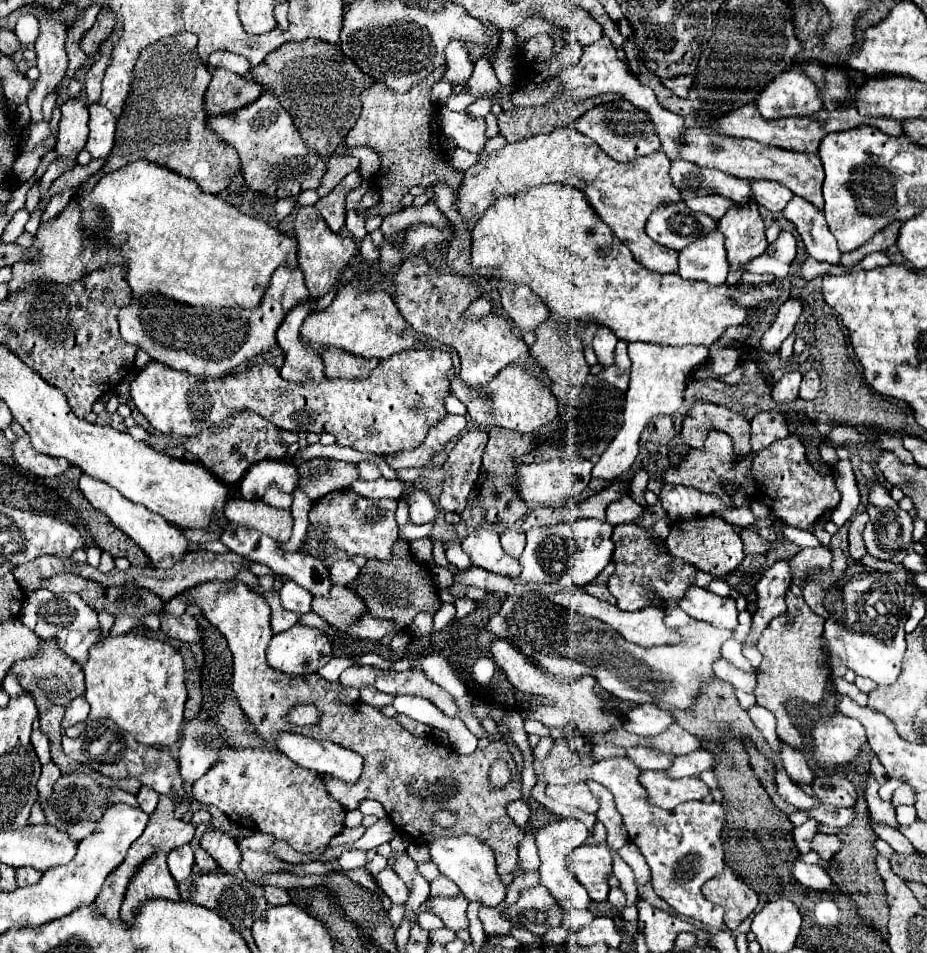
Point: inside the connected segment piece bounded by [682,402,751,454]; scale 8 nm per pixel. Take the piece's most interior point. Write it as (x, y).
(704, 417)

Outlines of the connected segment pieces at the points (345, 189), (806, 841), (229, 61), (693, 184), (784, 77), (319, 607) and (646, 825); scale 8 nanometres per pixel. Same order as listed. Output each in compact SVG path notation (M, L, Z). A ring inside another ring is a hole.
M358 170L350 172L330 194L326 194L324 198L318 200L316 208L320 210L320 214L324 216L324 220L330 226L332 232L338 234L344 228L344 222L346 222L346 196L356 186L360 186L362 180L364 178L358 174Z
M808 820L802 826L794 828L794 842L796 842L800 854L810 852L810 844L812 844L812 838L816 836L816 832L818 832L818 826L820 826L818 820Z
M214 52L208 64L214 68L226 68L230 72L236 72L238 76L246 76L250 70L250 62L244 56L238 56L232 52Z
M686 160L672 162L670 178L684 194L684 200L704 194L722 194L744 206L752 202L752 182L728 176L720 170L700 168Z
M784 72L760 92L756 106L764 118L774 120L816 114L824 102L810 78L804 78L804 74Z
M332 584L330 594L326 598L312 598L312 610L322 616L330 626L344 628L354 618L358 618L360 612L366 612L366 606L352 590L348 590L348 586Z
M556 740L552 752L544 762L538 762L532 756L532 766L538 770L536 778L544 784L566 784L572 780L596 780L606 786L616 800L616 808L624 820L630 840L638 846L642 856L646 858L652 870L652 886L654 892L666 900L676 912L702 920L710 926L722 924L722 906L712 904L702 894L702 884L724 872L724 846L722 846L722 826L724 826L724 810L720 804L704 804L704 802L686 802L676 806L674 810L662 810L650 806L644 800L644 788L638 782L640 770L628 758L612 758L600 760L592 766L582 766L578 754L568 746L568 742Z

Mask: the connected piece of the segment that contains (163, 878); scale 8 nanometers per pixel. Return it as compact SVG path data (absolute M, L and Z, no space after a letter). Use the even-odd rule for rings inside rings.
M164 852L152 854L148 860L144 860L144 864L138 866L138 870L130 880L132 882L126 888L122 910L120 910L122 920L130 922L134 916L134 910L144 900L152 900L152 898L180 900L178 886L176 886L176 880L170 876Z

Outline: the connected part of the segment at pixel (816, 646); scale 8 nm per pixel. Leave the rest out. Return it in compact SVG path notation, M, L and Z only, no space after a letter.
M822 546L802 548L796 554L796 578L790 582L790 588L786 592L788 610L780 618L772 620L772 624L764 632L764 638L758 642L758 650L762 652L764 660L758 668L758 688L754 690L756 700L760 706L768 708L776 716L778 738L798 748L804 748L804 740L800 736L800 730L796 728L792 706L796 706L796 702L806 702L810 706L822 702L826 682L830 676L828 654L822 642L822 626L824 626L822 620L824 618L808 610L802 598L802 592L800 592L800 584L810 568L828 568L830 562L832 562L832 554L828 548L822 548Z

